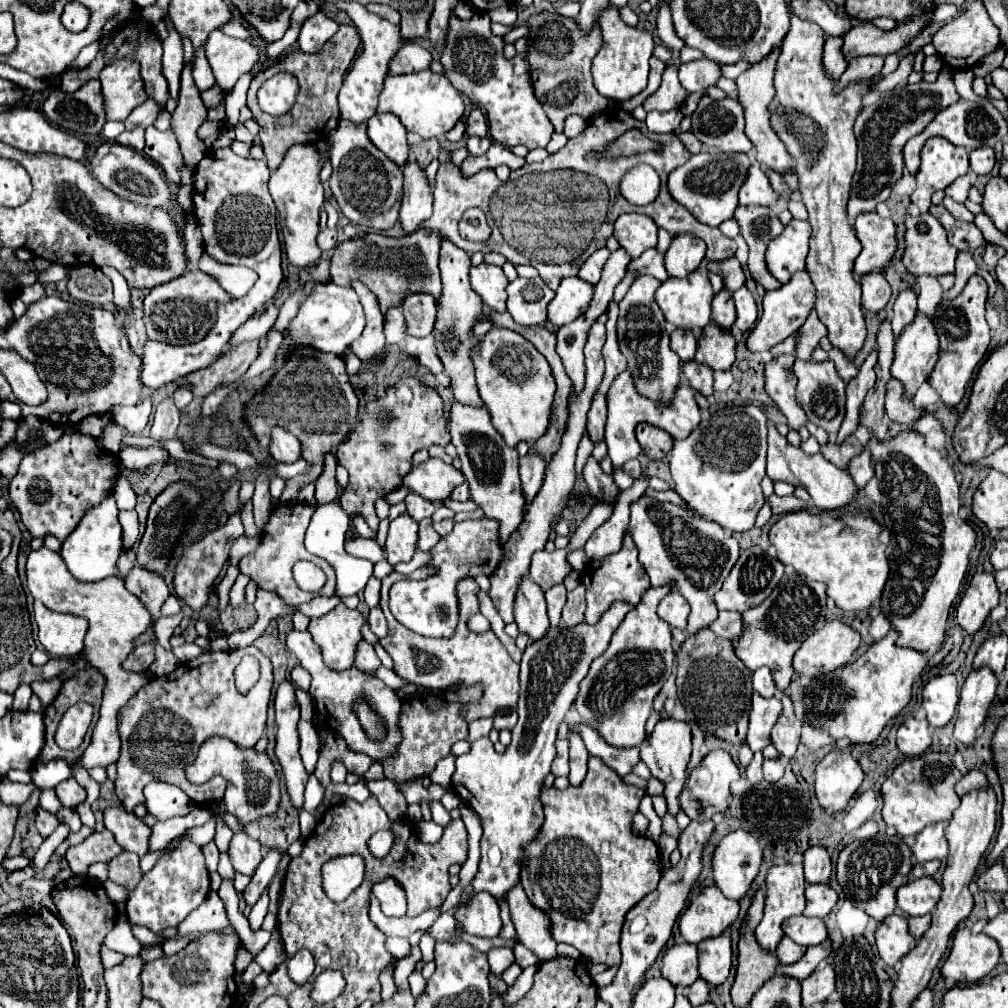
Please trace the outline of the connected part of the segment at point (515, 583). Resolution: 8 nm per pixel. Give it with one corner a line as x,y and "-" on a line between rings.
596,322
588,334
588,342
584,348
584,356
586,356
586,382
584,388
580,392
572,390
572,396
568,396
568,428
564,428
564,436
560,440
560,448
556,450
556,456
552,456
552,460
546,466
544,472
544,482
540,492
534,496
532,504
528,506
528,512
524,516
524,520
520,522
518,530
508,538
504,550
506,556
500,564
500,568
490,576
490,598
494,602
494,606
498,608
502,620
514,622
512,620
512,608
514,608
514,600
516,600
516,592
520,586
520,580
528,574
530,568
530,560
532,554
538,550
544,550
544,544
548,542
548,536
552,532
554,520
558,520
568,504
568,498
574,490
574,482
576,482
576,474
574,474
574,460
576,460
576,450
578,444
586,432
586,422
588,422
588,408
592,404
592,396
596,394
596,388
600,386
600,380
604,376
604,358
602,358
602,346
604,346
604,324

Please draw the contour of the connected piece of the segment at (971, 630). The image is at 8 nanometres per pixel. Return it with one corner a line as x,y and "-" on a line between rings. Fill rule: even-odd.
976,572
962,600
956,606
958,626
962,626
968,634
974,636
984,626
990,610
998,606
998,602
1000,602
1000,592
996,588
994,574

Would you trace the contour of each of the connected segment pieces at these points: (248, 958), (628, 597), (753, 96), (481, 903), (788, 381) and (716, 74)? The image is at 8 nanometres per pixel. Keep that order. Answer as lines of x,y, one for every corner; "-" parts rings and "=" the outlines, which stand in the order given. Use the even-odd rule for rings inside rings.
239,943
237,955
234,961
234,967
237,972
242,973
252,962
253,956
=
626,534
622,550
616,554
610,554
598,562
588,562
584,572
582,572
582,582
586,586
586,622
588,624
596,624
600,620
600,616
604,612
608,612
608,608
614,602
628,602
632,606
636,606
644,594
644,590
650,586
648,574
644,572
644,566
638,560
638,548
634,546
634,540
=
776,46
776,52
772,52
772,56
766,56
764,60
756,62
748,72
740,74
736,78
738,84
738,100
746,110
746,136
752,140
752,144
756,146
756,160
762,168
774,170
782,176
788,176
794,172
794,164
792,164
792,156
786,152
782,140
776,136
776,132
770,126
770,112
768,112
768,104
774,98
774,70
776,70
776,60
780,54
782,46
=
480,892
466,906
456,912
464,930
478,938
494,938
502,930
502,918
498,902
488,894
=
780,356
772,360
766,366
766,392
768,396
776,402
776,406
782,410
786,416
786,422
792,430
800,430
806,426
808,418
804,410
796,402
796,378
792,378
790,368
792,368
794,356
=
708,58
680,64
680,84
688,92
702,92
720,78
720,64

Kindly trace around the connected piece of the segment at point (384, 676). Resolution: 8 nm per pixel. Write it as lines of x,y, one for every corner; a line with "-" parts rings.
381,665
380,668
378,668
376,672
372,674
372,676
382,680
393,690
397,690
408,684
408,682
399,677
394,670
387,669
383,665

